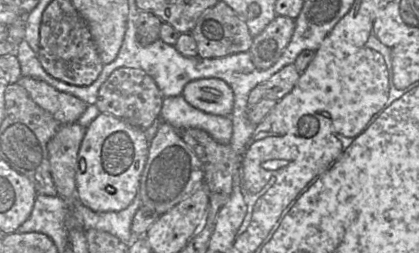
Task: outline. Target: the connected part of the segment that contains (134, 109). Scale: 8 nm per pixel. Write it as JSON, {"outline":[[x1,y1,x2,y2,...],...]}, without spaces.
{"outline":[[119,68,101,85,96,106,101,113,114,117,140,129,147,129,161,121,160,114,164,97,154,79,142,69]]}

